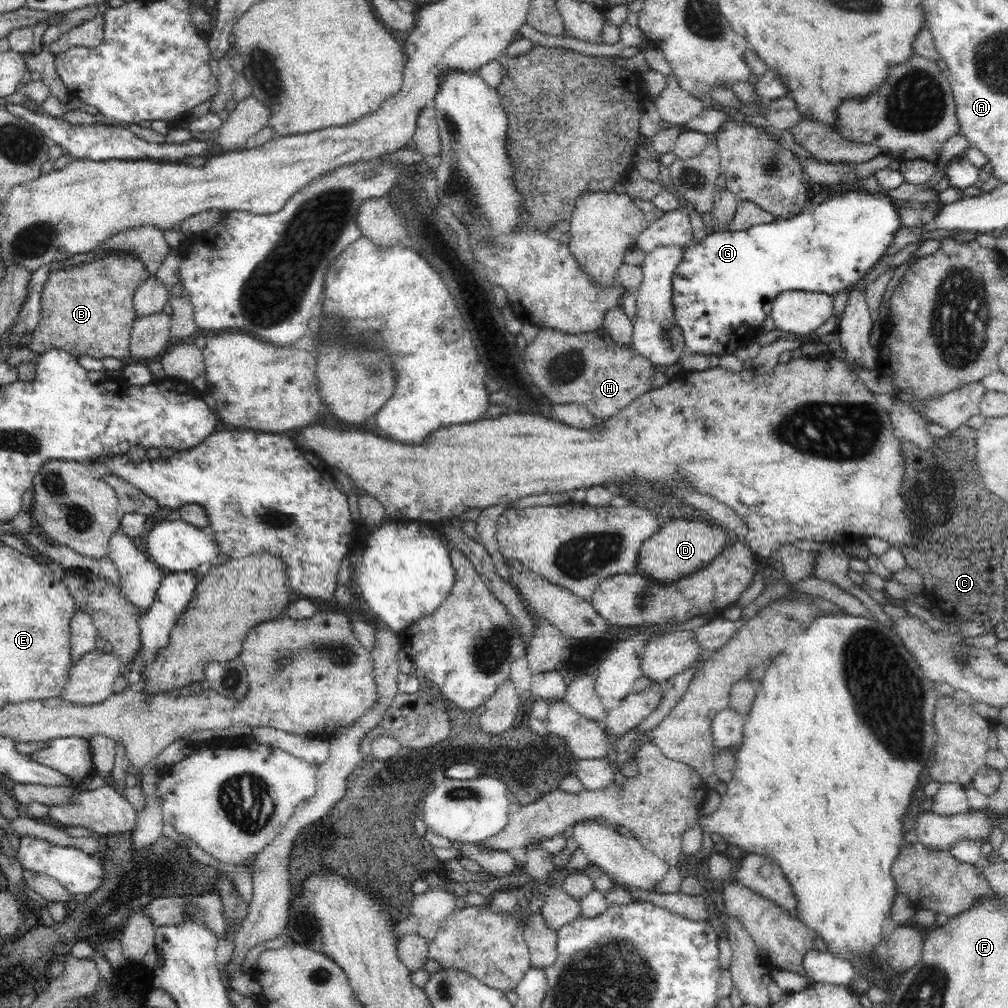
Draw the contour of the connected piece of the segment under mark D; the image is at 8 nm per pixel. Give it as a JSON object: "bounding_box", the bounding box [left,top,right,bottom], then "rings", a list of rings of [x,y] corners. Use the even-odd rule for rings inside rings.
{"bounding_box":[636,522,726,584],"rings":[[[670,522],[659,529],[652,538],[640,545],[636,565],[637,572],[657,584],[672,584],[688,579],[689,575],[707,568],[726,548],[726,532],[716,522],[711,524],[692,522]]]}

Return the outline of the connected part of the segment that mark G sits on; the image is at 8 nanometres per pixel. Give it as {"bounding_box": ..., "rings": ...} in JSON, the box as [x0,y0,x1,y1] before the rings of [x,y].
{"bounding_box":[671,192,902,356],"rings":[[[848,192],[843,199],[828,200],[827,202],[818,203],[814,214],[800,213],[790,219],[780,219],[772,221],[770,224],[758,224],[752,228],[744,229],[740,232],[731,232],[728,228],[725,230],[710,233],[700,239],[697,243],[683,250],[682,258],[676,265],[671,278],[671,295],[672,295],[672,314],[675,318],[677,326],[681,330],[683,341],[686,348],[693,354],[701,354],[702,356],[732,356],[737,345],[752,343],[756,340],[756,336],[760,333],[764,320],[771,315],[771,308],[775,301],[781,296],[782,292],[788,291],[804,291],[804,292],[820,292],[832,295],[834,292],[844,290],[848,286],[855,284],[862,279],[866,272],[878,262],[883,252],[889,247],[890,241],[894,238],[897,230],[902,227],[900,224],[899,214],[893,207],[892,198],[883,195],[874,195],[867,193],[866,196],[852,194]]]}

